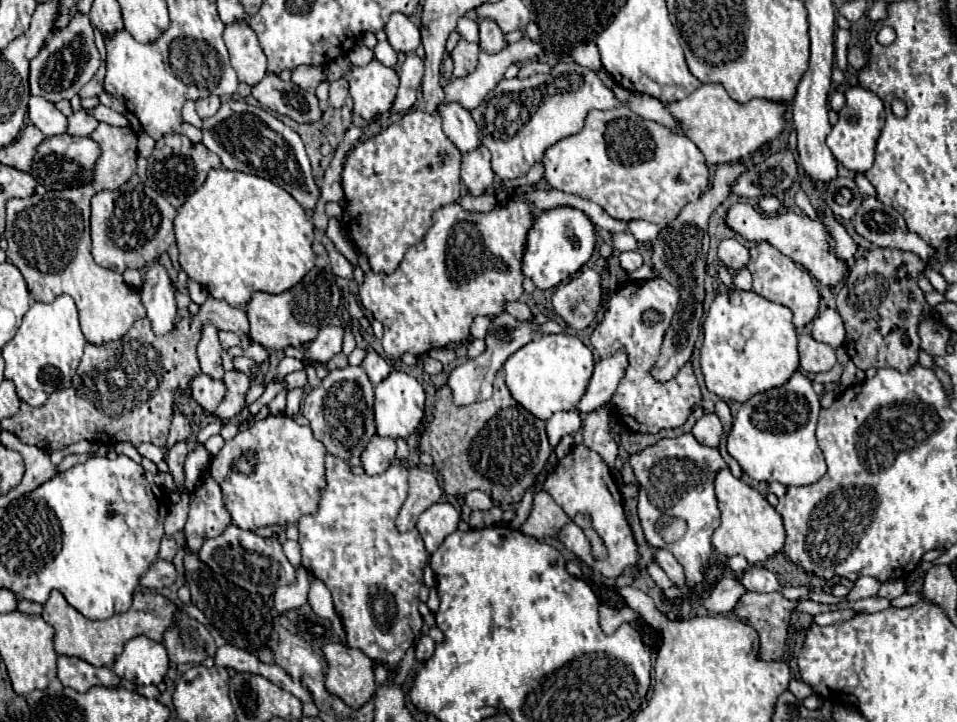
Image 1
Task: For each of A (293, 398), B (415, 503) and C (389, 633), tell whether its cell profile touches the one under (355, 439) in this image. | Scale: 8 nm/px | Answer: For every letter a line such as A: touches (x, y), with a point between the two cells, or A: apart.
A: touches (301, 403)
B: apart
C: touches (337, 456)

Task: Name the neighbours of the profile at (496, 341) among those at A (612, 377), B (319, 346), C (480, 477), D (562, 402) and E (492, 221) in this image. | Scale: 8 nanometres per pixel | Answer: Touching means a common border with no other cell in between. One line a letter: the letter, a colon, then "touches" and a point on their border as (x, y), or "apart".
A: apart
B: apart
C: touches (477, 400)
D: touches (517, 350)
E: touches (499, 315)

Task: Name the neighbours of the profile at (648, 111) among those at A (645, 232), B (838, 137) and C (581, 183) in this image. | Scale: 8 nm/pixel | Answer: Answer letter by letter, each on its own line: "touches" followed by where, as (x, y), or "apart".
A: apart
B: apart
C: touches (646, 118)

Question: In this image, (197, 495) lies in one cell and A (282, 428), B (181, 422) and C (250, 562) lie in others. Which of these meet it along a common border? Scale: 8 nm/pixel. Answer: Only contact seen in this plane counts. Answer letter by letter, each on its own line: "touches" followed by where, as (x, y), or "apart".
A: touches (222, 496)
B: apart
C: touches (214, 536)

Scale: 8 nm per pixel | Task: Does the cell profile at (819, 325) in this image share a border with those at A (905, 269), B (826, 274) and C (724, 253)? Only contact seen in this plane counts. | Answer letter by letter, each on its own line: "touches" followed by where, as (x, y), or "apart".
A: touches (843, 324)
B: apart
C: apart

